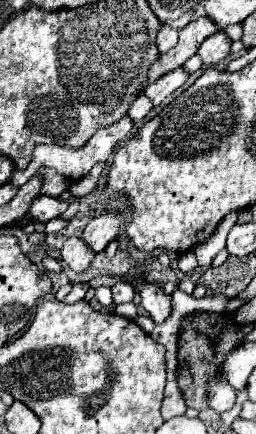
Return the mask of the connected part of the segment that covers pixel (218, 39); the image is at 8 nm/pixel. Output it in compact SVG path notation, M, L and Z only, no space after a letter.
M217 31L215 35L211 35L201 43L197 55L201 57L201 63L205 67L211 67L229 55L229 47L231 47L231 39L223 31Z

